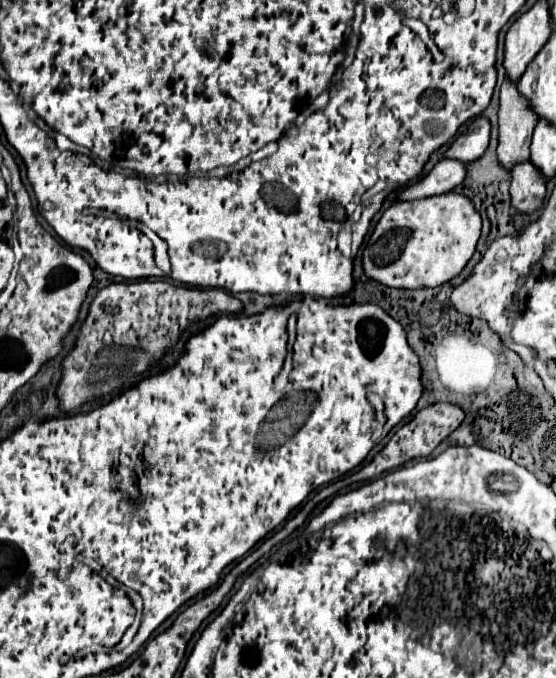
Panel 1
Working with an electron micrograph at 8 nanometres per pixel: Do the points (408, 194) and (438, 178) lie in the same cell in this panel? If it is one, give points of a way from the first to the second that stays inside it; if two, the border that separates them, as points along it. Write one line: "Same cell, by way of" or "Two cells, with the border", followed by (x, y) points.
Same cell, by way of (423, 189)

